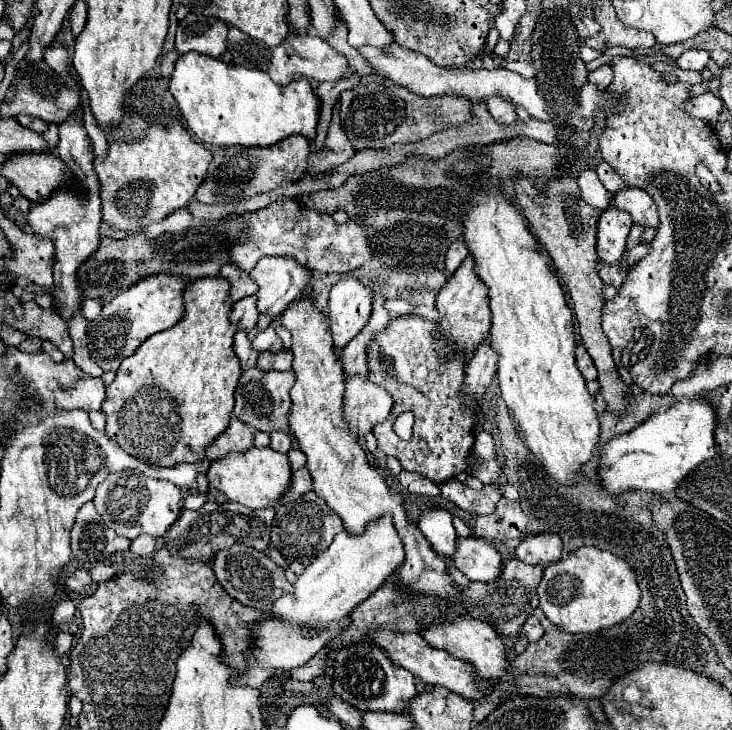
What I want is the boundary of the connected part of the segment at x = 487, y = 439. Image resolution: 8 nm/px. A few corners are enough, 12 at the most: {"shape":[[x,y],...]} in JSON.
{"shape":[[480,431],[474,449],[480,459],[496,457],[496,443],[490,433]]}

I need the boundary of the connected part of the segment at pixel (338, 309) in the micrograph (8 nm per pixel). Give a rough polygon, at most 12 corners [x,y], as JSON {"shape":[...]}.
{"shape":[[344,277],[328,309],[334,347],[344,349],[370,319],[372,291]]}

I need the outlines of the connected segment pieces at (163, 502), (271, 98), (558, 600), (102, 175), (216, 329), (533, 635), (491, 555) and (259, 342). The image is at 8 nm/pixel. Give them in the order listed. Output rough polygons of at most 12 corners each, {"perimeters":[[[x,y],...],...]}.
{"perimeters":[[[126,469],[100,483],[94,505],[130,541],[162,537],[180,517],[170,481]],[[202,53],[176,61],[170,93],[216,147],[316,139],[306,79]],[[580,547],[546,565],[540,609],[568,633],[630,619],[624,559]],[[178,121],[94,159],[126,233],[188,205],[212,153]],[[230,283],[184,319],[106,387],[106,435],[156,467],[226,431],[242,375]],[[538,617],[526,619],[522,631],[530,643],[544,635]],[[480,537],[458,539],[452,563],[470,581],[494,581],[502,555]],[[270,325],[258,333],[252,347],[262,351],[280,351],[282,339]]]}

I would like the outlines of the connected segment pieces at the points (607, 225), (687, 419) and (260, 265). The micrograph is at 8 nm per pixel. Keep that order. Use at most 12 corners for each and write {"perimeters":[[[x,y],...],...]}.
{"perimeters":[[[608,207],[598,219],[598,261],[618,263],[632,217]],[[674,403],[600,449],[610,495],[674,491],[716,455],[712,405]],[[264,257],[250,271],[260,315],[278,317],[308,285],[290,257]]]}

